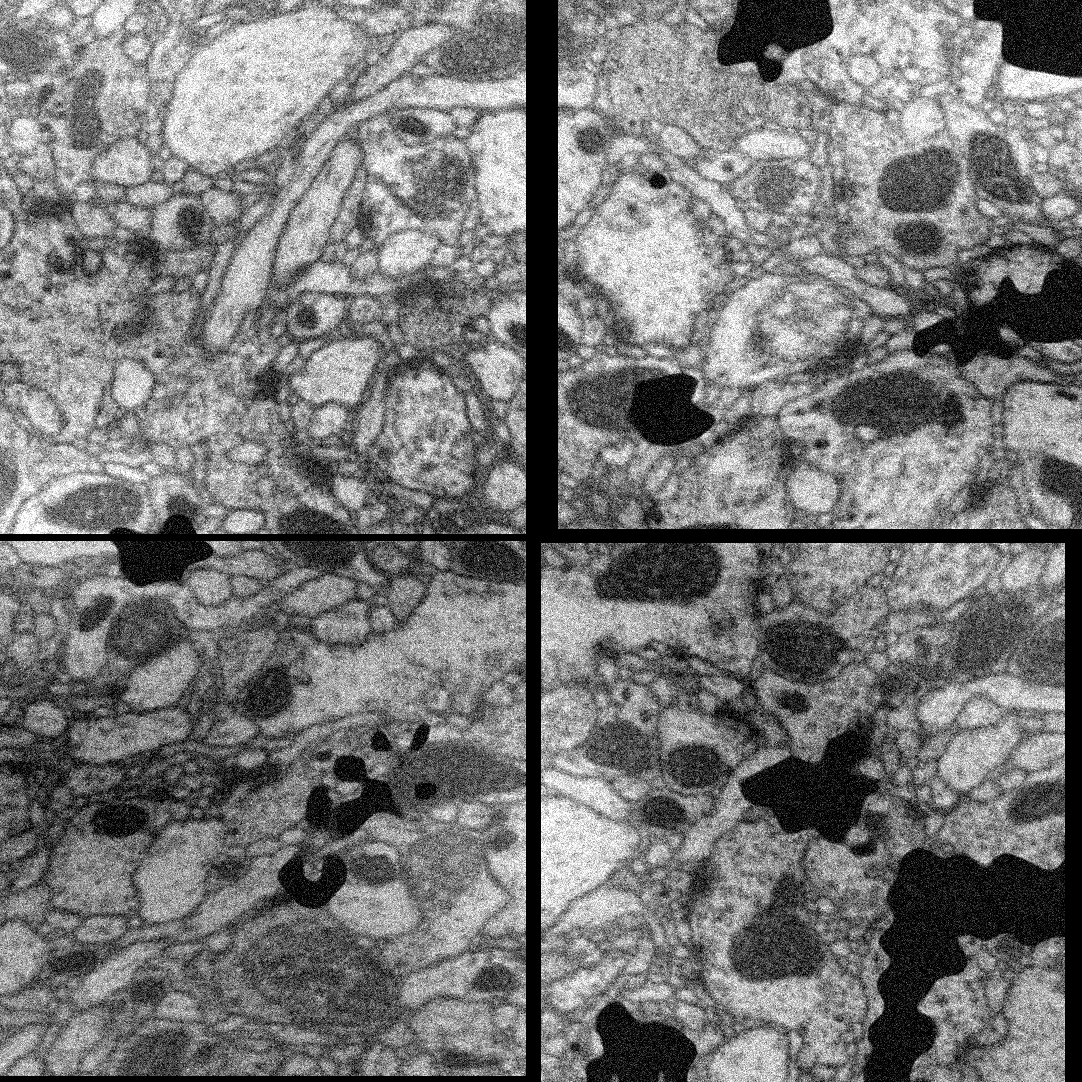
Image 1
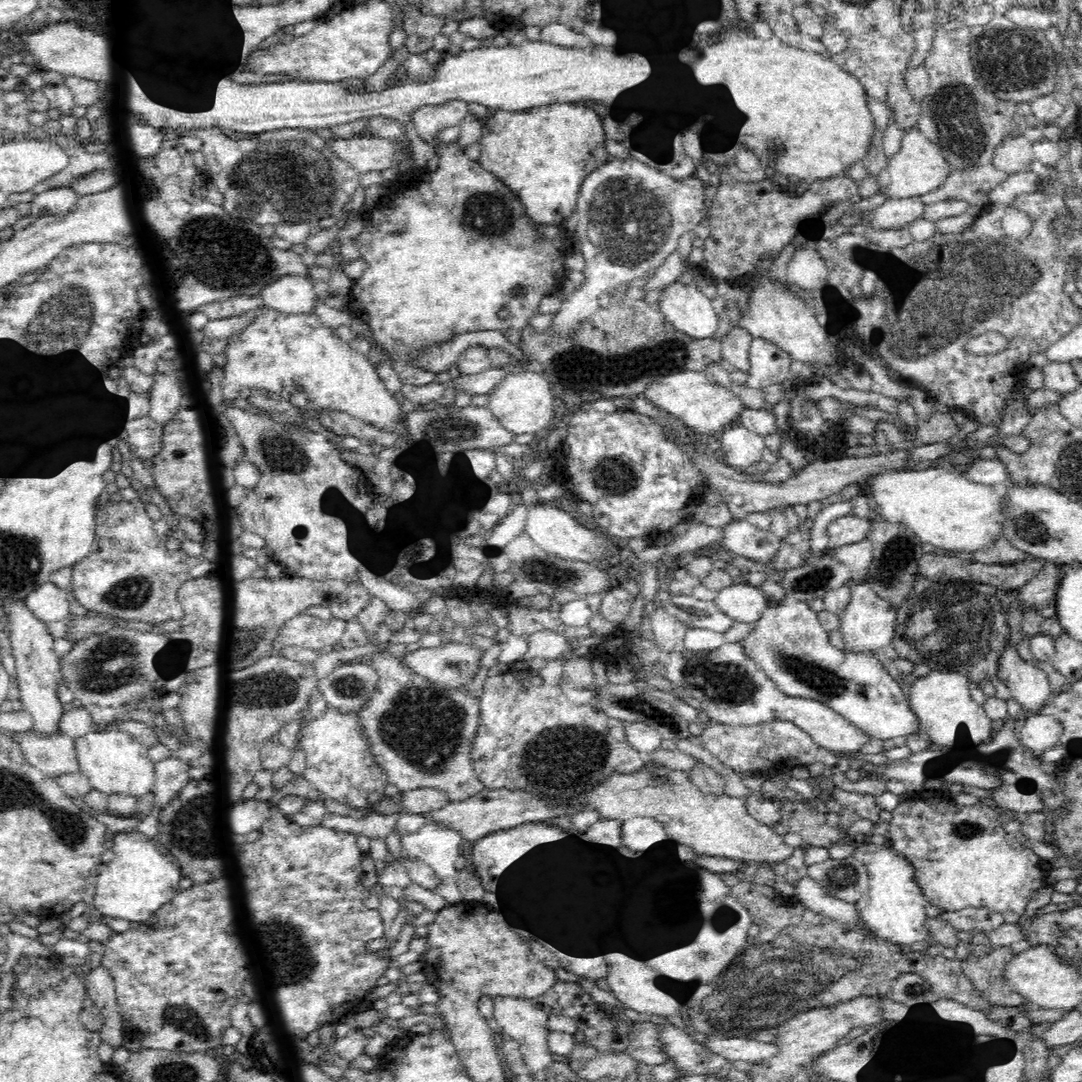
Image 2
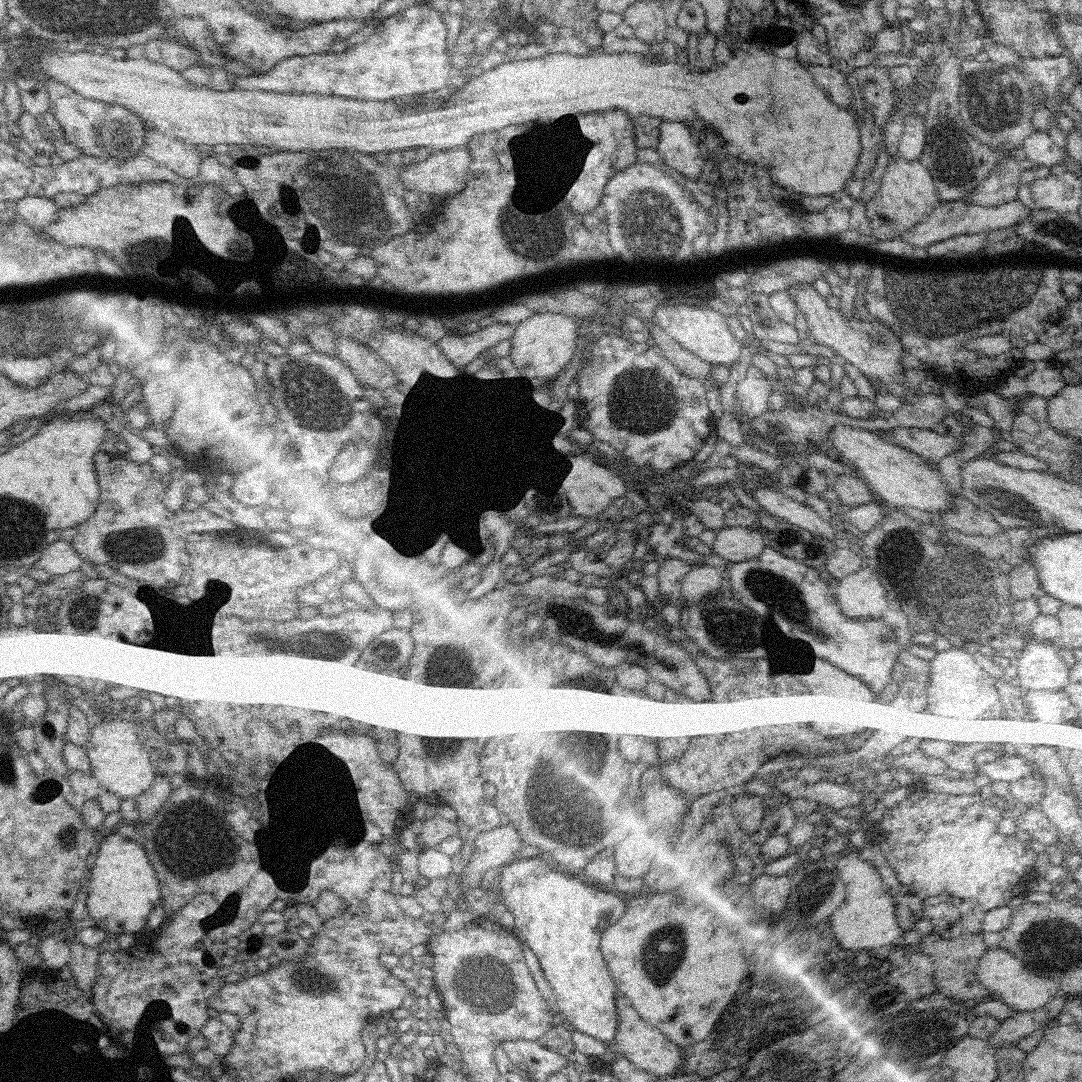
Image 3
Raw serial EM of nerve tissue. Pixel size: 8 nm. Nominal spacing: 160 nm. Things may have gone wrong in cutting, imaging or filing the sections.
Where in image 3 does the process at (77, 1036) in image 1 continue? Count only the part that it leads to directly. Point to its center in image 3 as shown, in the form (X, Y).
(974, 1063)

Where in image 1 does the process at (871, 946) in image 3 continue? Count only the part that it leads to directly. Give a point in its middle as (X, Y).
(178, 859)

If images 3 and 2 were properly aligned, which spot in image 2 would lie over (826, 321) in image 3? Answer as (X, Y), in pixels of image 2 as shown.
(819, 357)

